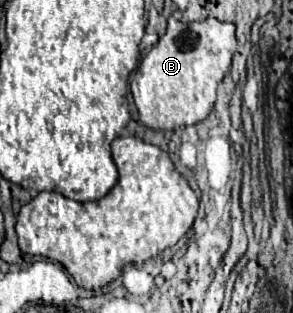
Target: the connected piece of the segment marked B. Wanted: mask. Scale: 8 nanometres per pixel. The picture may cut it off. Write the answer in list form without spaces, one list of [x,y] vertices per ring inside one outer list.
[[[172,16],[168,18],[168,30],[144,56],[136,74],[130,79],[130,91],[133,99],[136,98],[134,103],[142,124],[156,130],[174,130],[176,126],[180,128],[188,124],[192,108],[194,122],[204,120],[212,112],[218,84],[230,70],[230,62],[236,52],[234,30],[236,26],[232,22],[220,22],[216,18],[190,24],[184,24]]]

